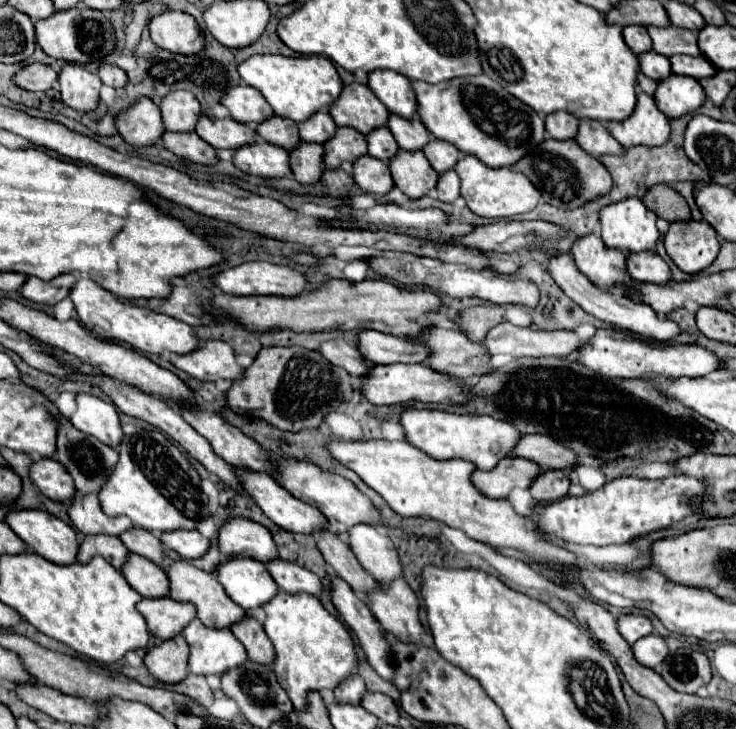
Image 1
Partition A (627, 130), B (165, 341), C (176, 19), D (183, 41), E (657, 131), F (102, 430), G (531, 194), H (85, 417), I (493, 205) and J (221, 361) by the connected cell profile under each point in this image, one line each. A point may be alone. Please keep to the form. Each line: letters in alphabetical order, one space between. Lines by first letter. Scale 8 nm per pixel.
A E
B
C D
F H
G I
J

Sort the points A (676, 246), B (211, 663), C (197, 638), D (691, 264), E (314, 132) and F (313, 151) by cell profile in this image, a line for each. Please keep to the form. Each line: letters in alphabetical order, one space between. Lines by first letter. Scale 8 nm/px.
A D
B C
E
F

